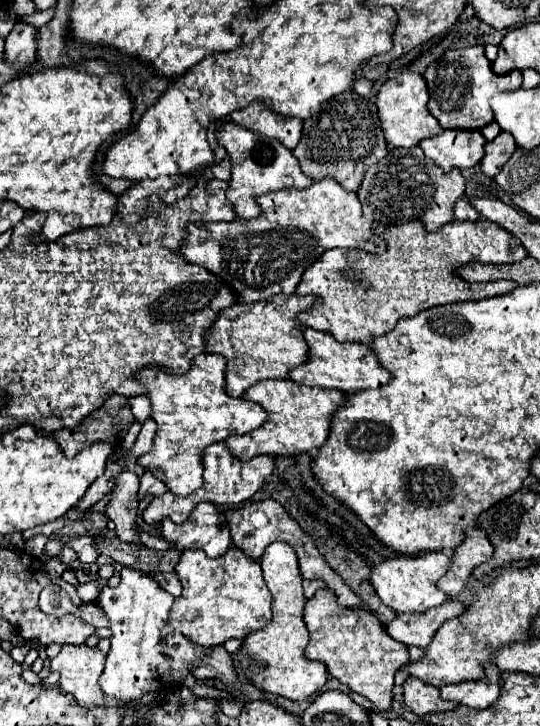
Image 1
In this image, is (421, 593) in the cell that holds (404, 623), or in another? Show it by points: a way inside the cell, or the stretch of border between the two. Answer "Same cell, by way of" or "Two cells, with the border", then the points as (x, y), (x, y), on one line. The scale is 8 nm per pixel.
Two cells, with the border (397, 614), (424, 614), (427, 613), (427, 610), (435, 609), (437, 606), (442, 606), (448, 600), (448, 597)

